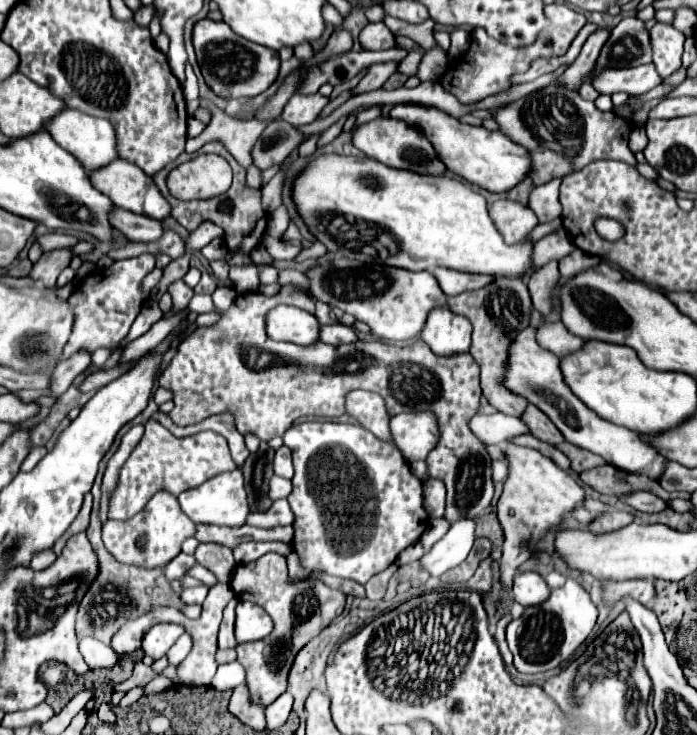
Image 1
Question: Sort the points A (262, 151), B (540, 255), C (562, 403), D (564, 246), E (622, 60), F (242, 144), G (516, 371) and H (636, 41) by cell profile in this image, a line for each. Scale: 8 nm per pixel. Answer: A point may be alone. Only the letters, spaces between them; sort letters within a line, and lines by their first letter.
A
B D
C G
E H
F

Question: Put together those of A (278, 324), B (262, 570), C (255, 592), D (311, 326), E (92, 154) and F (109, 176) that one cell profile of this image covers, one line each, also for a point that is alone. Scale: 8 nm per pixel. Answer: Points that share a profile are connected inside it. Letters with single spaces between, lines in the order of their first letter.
A D
B C
E
F

